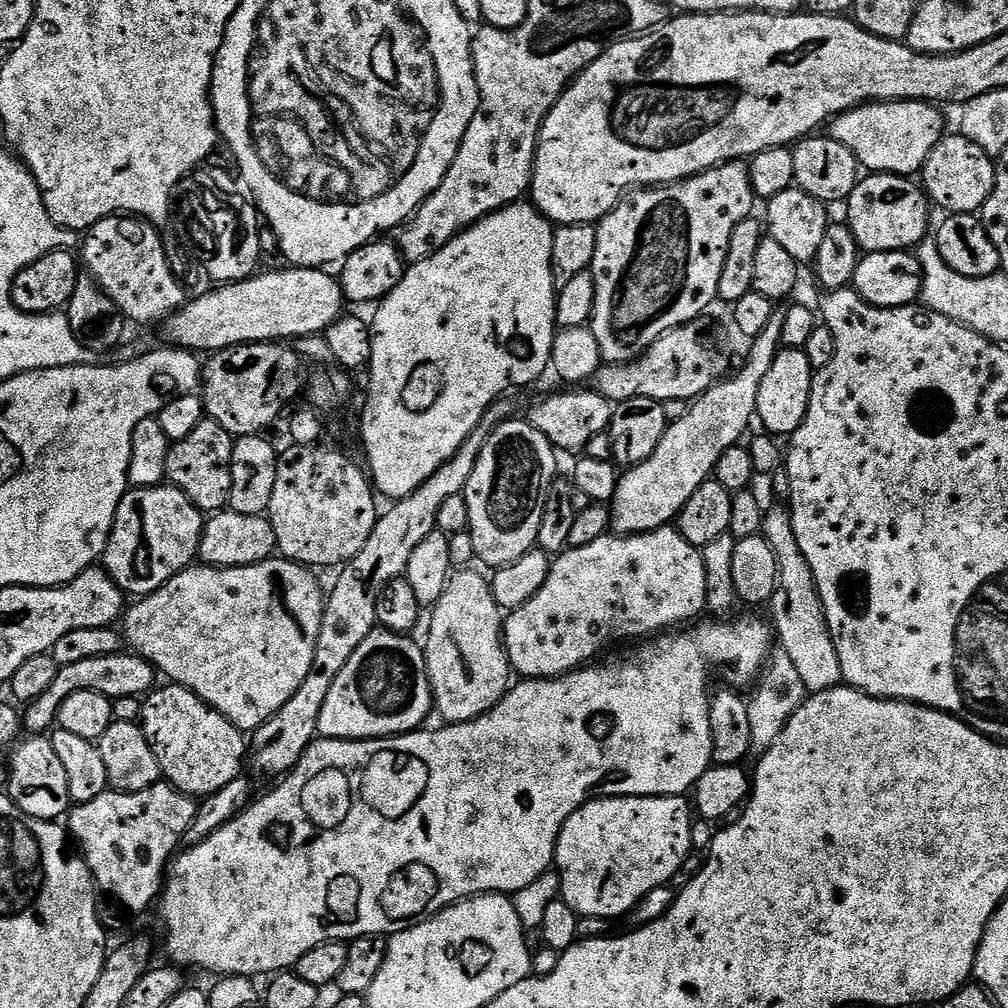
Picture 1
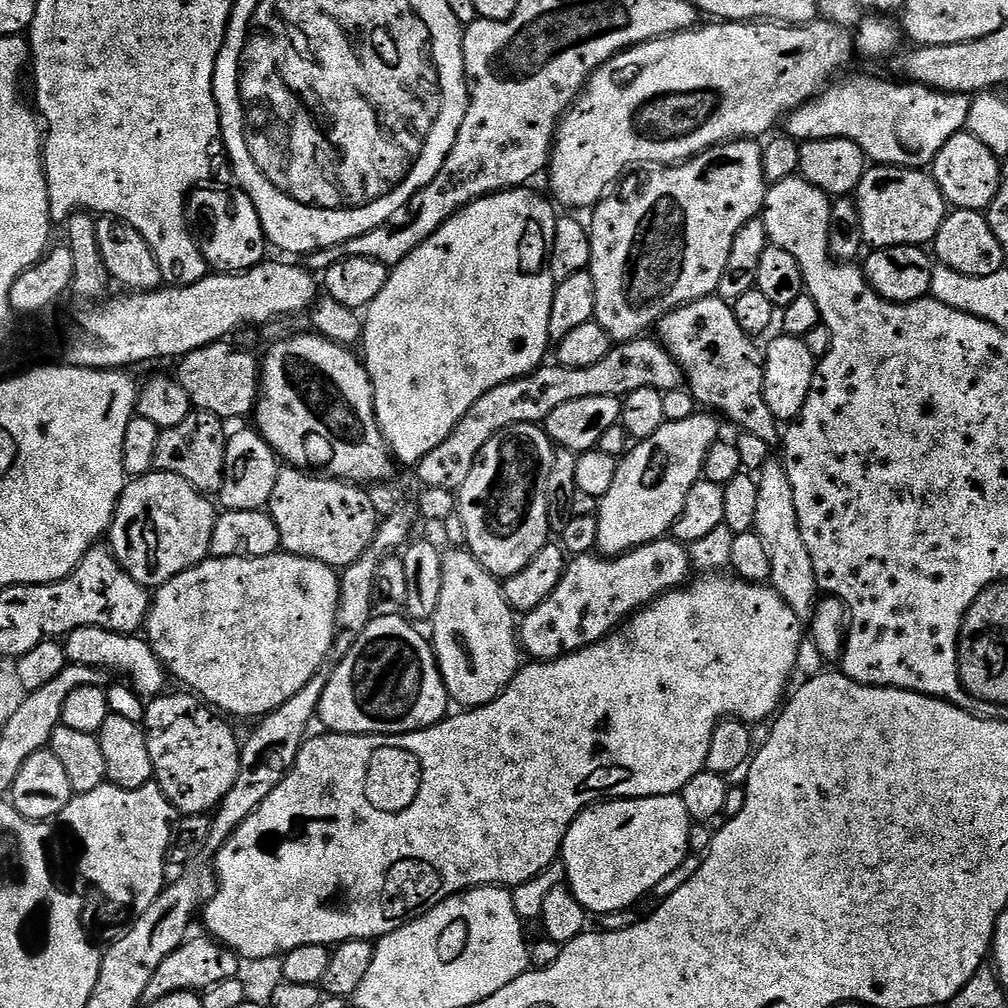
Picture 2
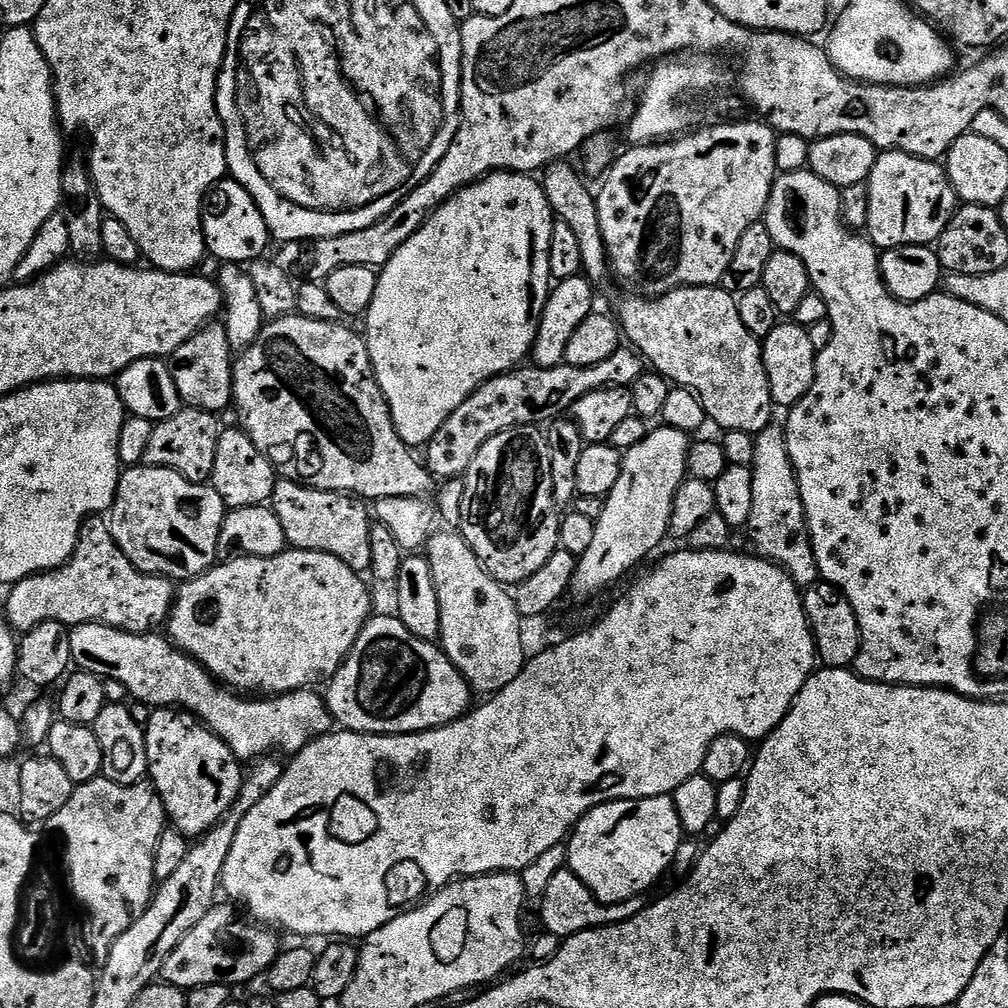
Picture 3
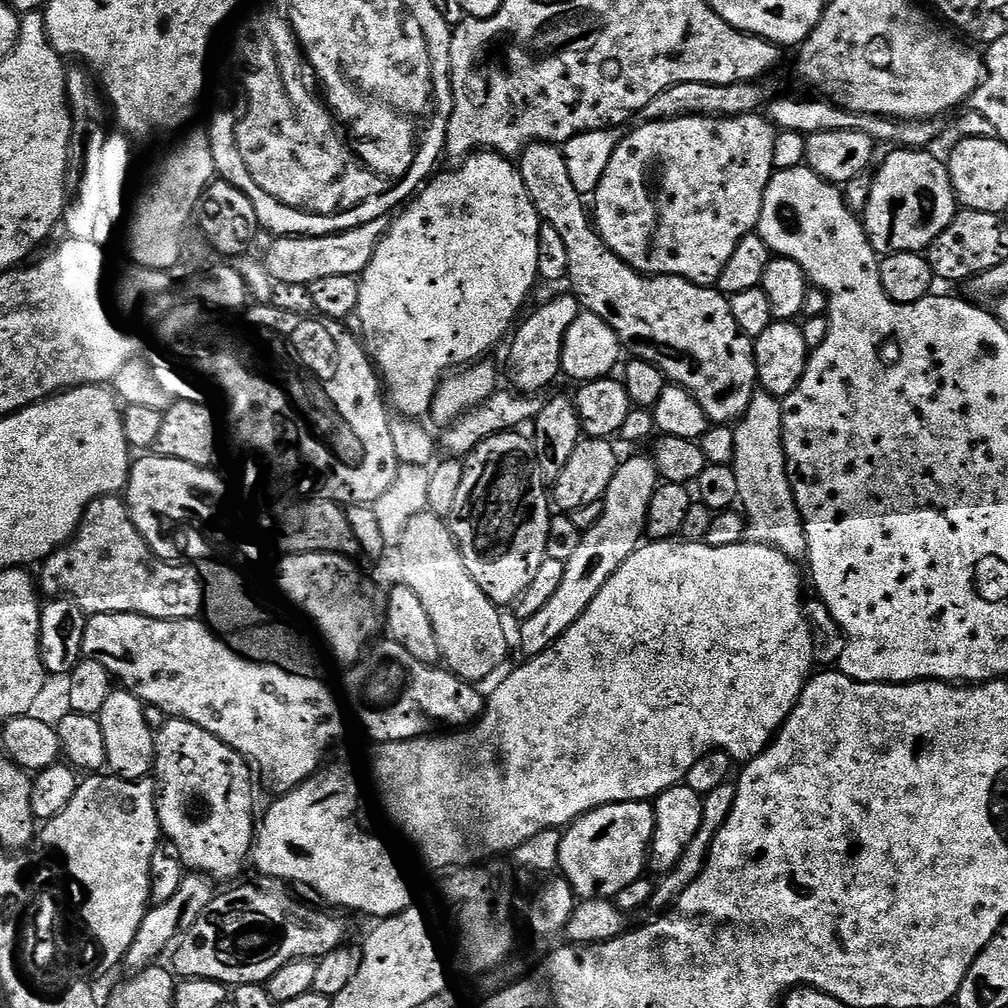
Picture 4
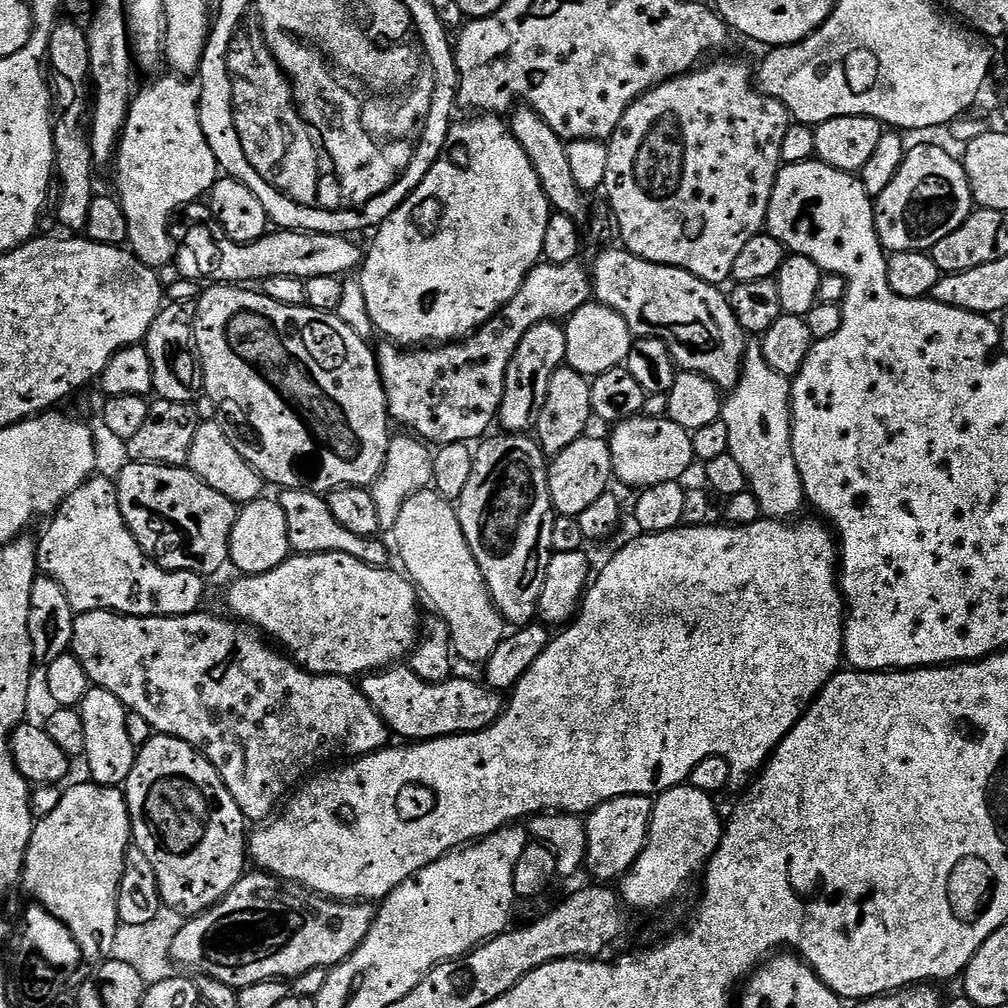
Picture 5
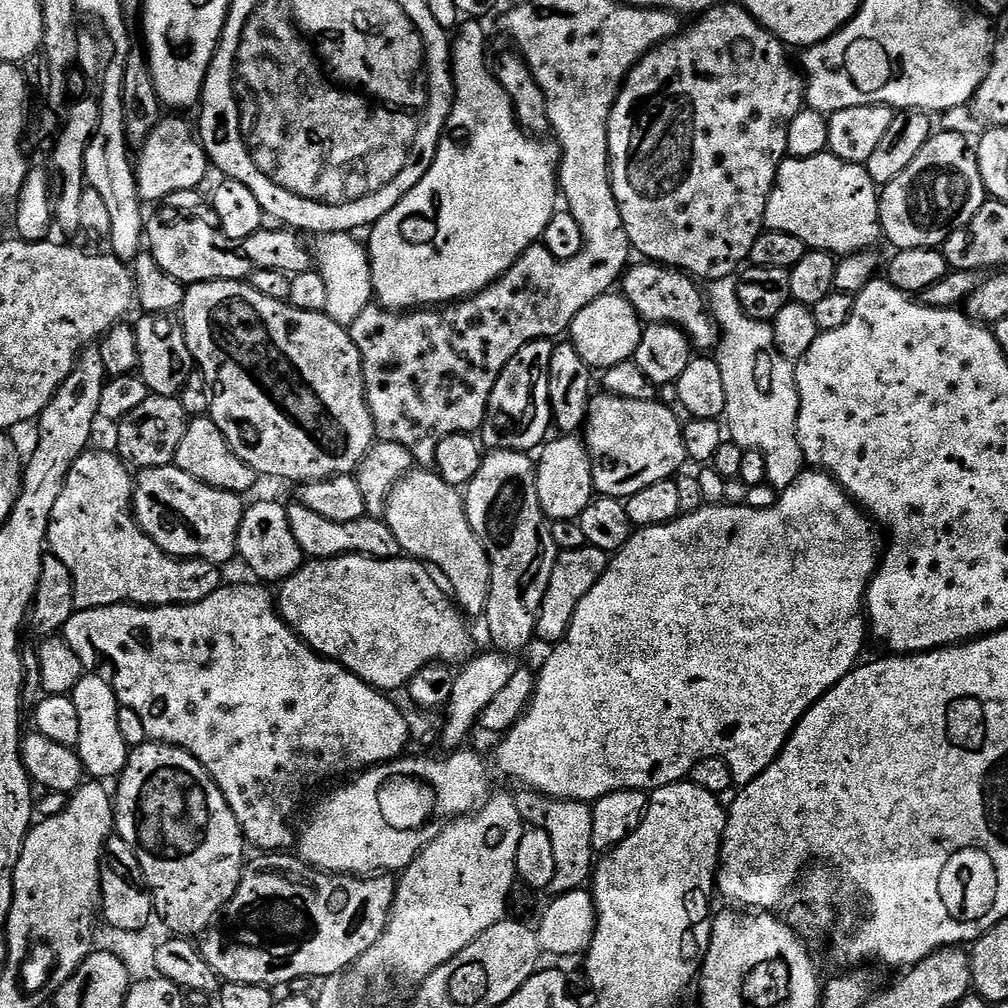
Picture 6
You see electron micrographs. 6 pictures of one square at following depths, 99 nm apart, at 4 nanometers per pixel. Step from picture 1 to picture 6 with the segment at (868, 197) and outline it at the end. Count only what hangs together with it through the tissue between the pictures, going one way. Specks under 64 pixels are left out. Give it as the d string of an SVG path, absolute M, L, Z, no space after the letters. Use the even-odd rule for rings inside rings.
M937 131L918 150L918 158L894 178L894 182L883 185L880 192L880 227L883 235L893 244L893 249L934 248L939 249L959 228L965 228L986 199L984 183L976 165L976 157L970 151L970 144L956 132Z

